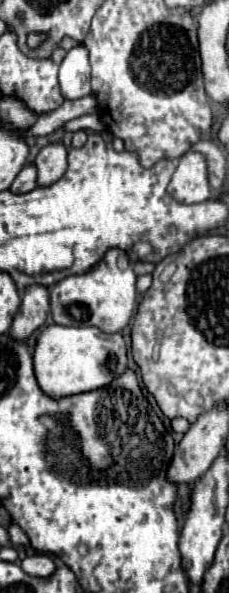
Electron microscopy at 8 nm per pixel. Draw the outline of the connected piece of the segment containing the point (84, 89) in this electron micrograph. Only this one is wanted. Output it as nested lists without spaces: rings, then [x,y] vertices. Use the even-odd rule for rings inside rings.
[[[77,46],[69,50],[65,60],[59,66],[59,86],[63,98],[79,100],[91,94],[89,76],[91,76],[91,66],[89,66],[85,46]]]

